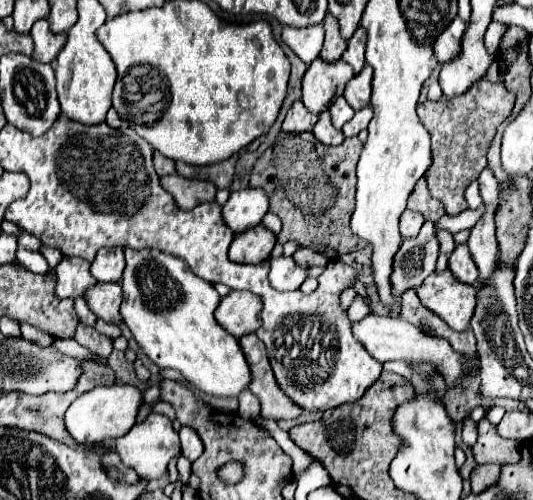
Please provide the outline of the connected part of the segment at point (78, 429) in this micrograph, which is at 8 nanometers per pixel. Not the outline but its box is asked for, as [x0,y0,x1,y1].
[65,384,143,446]

